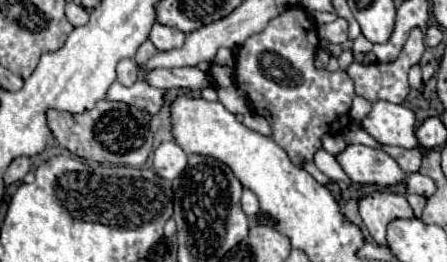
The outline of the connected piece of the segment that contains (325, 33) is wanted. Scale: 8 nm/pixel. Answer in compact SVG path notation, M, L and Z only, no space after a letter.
M336 18L330 24L324 24L318 28L320 38L328 40L330 44L342 44L348 40L348 22L344 18Z

